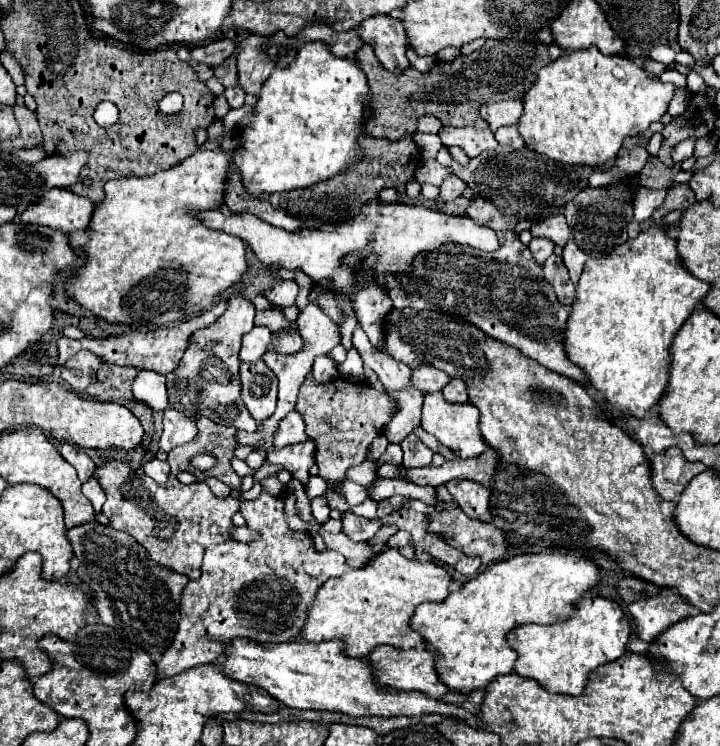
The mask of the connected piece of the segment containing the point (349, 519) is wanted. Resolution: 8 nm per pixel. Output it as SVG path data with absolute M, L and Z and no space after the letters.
M344 513L342 515L342 523L344 523L344 533L352 539L352 541L368 541L372 539L372 531L374 531L374 521L358 517L354 513Z

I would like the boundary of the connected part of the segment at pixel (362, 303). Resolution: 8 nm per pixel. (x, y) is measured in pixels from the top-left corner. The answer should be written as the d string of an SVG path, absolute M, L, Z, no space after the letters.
M368 285L364 291L358 291L354 297L354 313L358 325L368 335L372 347L384 349L384 319L388 311L392 311L392 301L388 291L380 291L376 285Z

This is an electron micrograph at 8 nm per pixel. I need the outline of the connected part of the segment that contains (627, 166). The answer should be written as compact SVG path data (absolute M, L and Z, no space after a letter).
M642 146L630 150L621 148L615 164L606 172L594 172L589 176L588 186L598 188L608 186L624 177L636 175L646 164L648 152Z

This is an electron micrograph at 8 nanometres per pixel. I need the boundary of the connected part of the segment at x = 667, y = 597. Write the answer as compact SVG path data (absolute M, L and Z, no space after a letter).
M664 591L656 597L642 599L628 605L628 613L636 625L636 635L642 641L656 639L664 629L688 617L690 605L678 593Z

